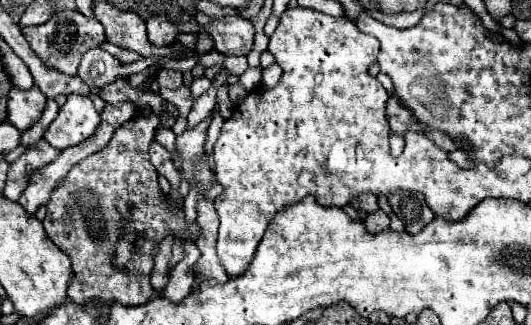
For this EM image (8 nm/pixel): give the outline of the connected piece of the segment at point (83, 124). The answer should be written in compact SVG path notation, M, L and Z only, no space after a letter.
M68 95L58 117L46 129L44 139L56 149L66 149L90 139L100 125L100 113L86 95Z

